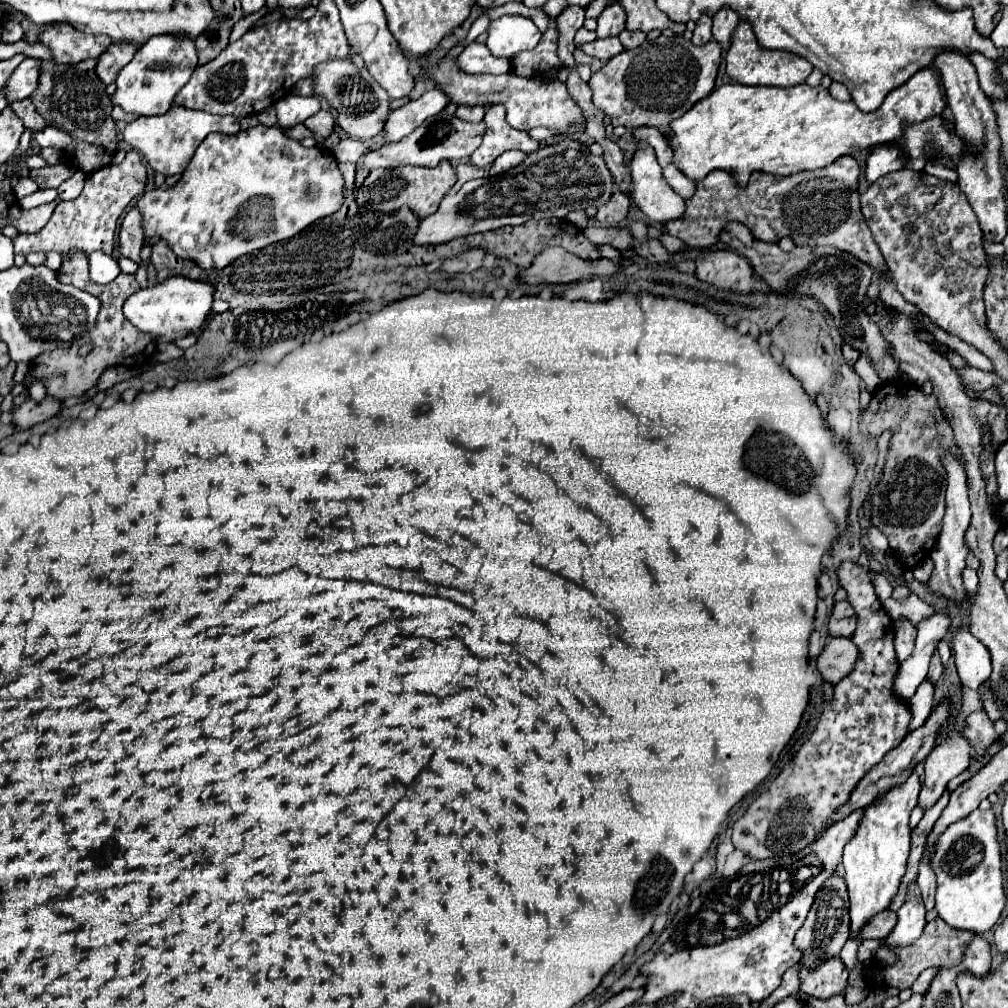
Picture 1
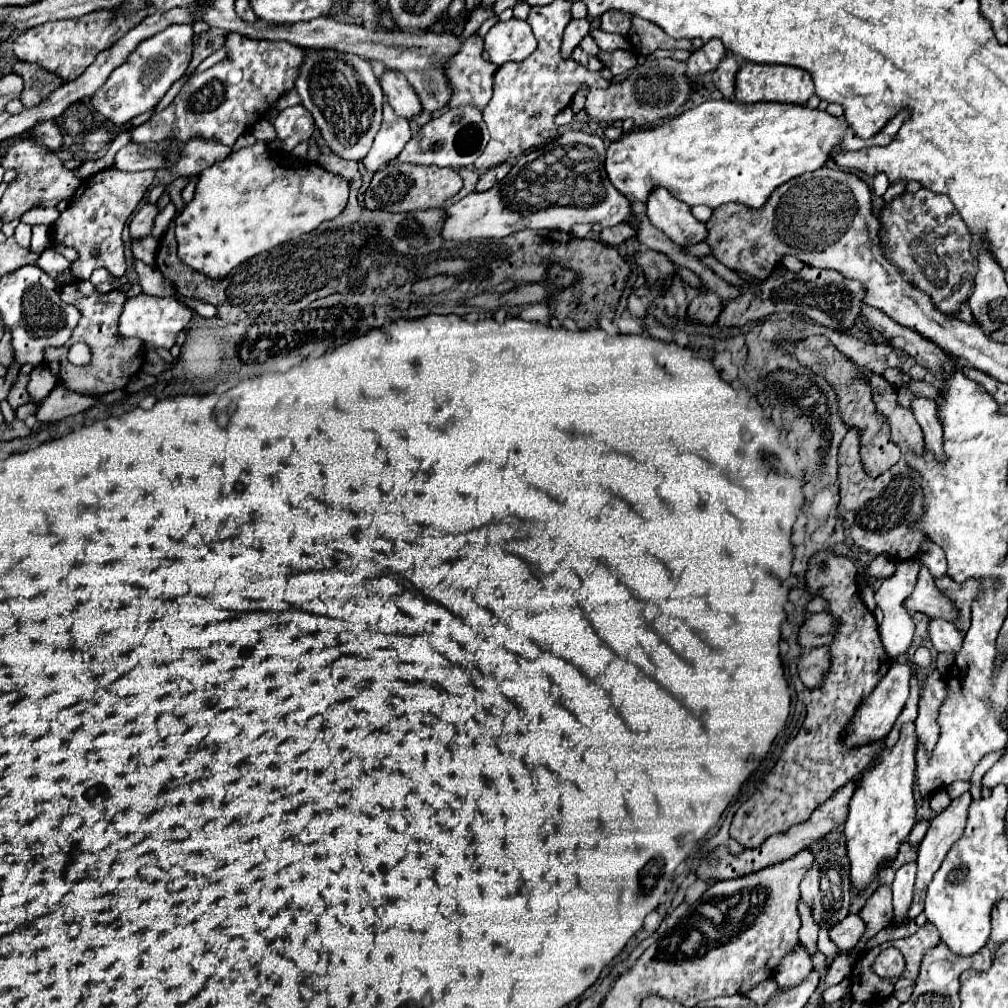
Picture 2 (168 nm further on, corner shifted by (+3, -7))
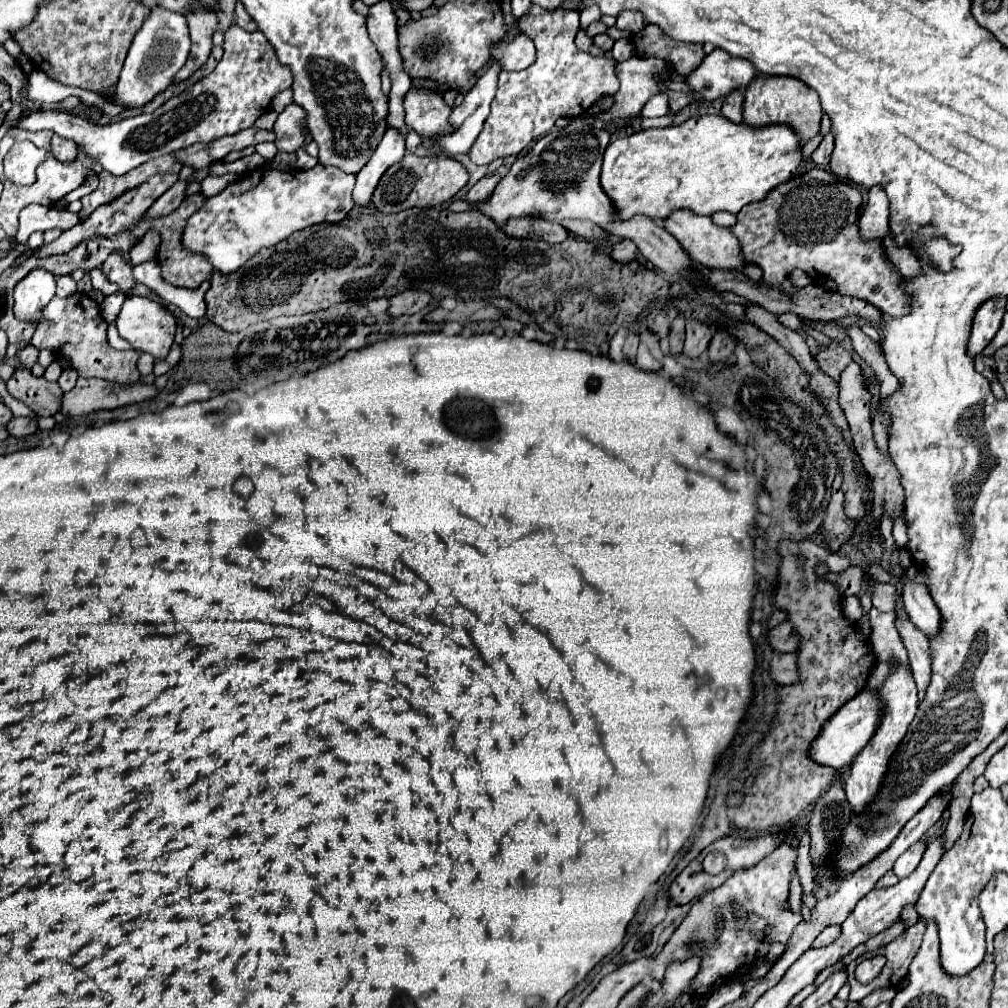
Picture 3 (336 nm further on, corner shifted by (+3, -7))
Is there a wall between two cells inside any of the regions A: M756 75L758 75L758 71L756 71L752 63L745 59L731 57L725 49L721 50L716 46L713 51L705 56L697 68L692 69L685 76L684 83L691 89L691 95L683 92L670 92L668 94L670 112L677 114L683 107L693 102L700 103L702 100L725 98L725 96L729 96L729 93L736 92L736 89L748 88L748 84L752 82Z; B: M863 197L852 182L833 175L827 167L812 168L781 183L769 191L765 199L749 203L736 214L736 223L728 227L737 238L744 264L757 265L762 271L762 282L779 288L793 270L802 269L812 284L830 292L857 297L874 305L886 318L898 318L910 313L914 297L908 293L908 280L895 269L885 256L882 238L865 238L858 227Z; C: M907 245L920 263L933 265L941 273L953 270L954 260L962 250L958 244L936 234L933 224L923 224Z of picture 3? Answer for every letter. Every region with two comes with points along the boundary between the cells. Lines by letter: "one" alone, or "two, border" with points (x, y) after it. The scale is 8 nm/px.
A: one
B: one
C: one

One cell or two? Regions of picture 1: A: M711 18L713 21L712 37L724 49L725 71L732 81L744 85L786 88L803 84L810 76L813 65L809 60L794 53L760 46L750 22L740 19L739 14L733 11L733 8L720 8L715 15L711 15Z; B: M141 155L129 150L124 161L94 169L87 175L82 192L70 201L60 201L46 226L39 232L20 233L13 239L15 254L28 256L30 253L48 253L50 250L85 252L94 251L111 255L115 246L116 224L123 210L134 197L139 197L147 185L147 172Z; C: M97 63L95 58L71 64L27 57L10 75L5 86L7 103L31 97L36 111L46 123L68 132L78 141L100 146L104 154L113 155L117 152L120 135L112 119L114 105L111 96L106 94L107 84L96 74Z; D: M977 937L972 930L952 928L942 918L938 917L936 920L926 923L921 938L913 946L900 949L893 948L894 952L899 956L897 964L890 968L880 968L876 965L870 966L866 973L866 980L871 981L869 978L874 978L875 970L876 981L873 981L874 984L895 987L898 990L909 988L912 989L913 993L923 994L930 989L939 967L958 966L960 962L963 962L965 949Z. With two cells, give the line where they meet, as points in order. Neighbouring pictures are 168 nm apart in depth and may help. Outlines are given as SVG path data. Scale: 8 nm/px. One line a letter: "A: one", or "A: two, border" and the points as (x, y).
A: two, border (740, 19), (731, 35), (724, 50)
B: one
C: two, border (43, 61), (39, 68), (38, 83), (30, 94), (31, 96)
D: two, border (937, 968), (935, 966), (927, 967), (913, 981), (912, 988)

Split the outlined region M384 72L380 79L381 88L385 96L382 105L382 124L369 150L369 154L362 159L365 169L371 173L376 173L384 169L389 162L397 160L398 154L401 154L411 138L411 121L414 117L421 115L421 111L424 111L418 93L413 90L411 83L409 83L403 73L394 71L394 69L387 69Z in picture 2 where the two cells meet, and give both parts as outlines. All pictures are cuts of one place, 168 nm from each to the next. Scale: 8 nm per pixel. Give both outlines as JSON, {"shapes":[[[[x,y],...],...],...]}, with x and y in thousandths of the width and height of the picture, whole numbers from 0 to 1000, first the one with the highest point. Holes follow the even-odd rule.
{"shapes":[[[[384,68],[377,78],[382,99],[393,114],[409,120],[421,110],[415,92],[400,72]]],[[[385,100],[379,104],[379,123],[376,127],[366,153],[359,161],[368,172],[381,168],[383,163],[394,159],[408,137],[409,121],[393,114]]]]}

